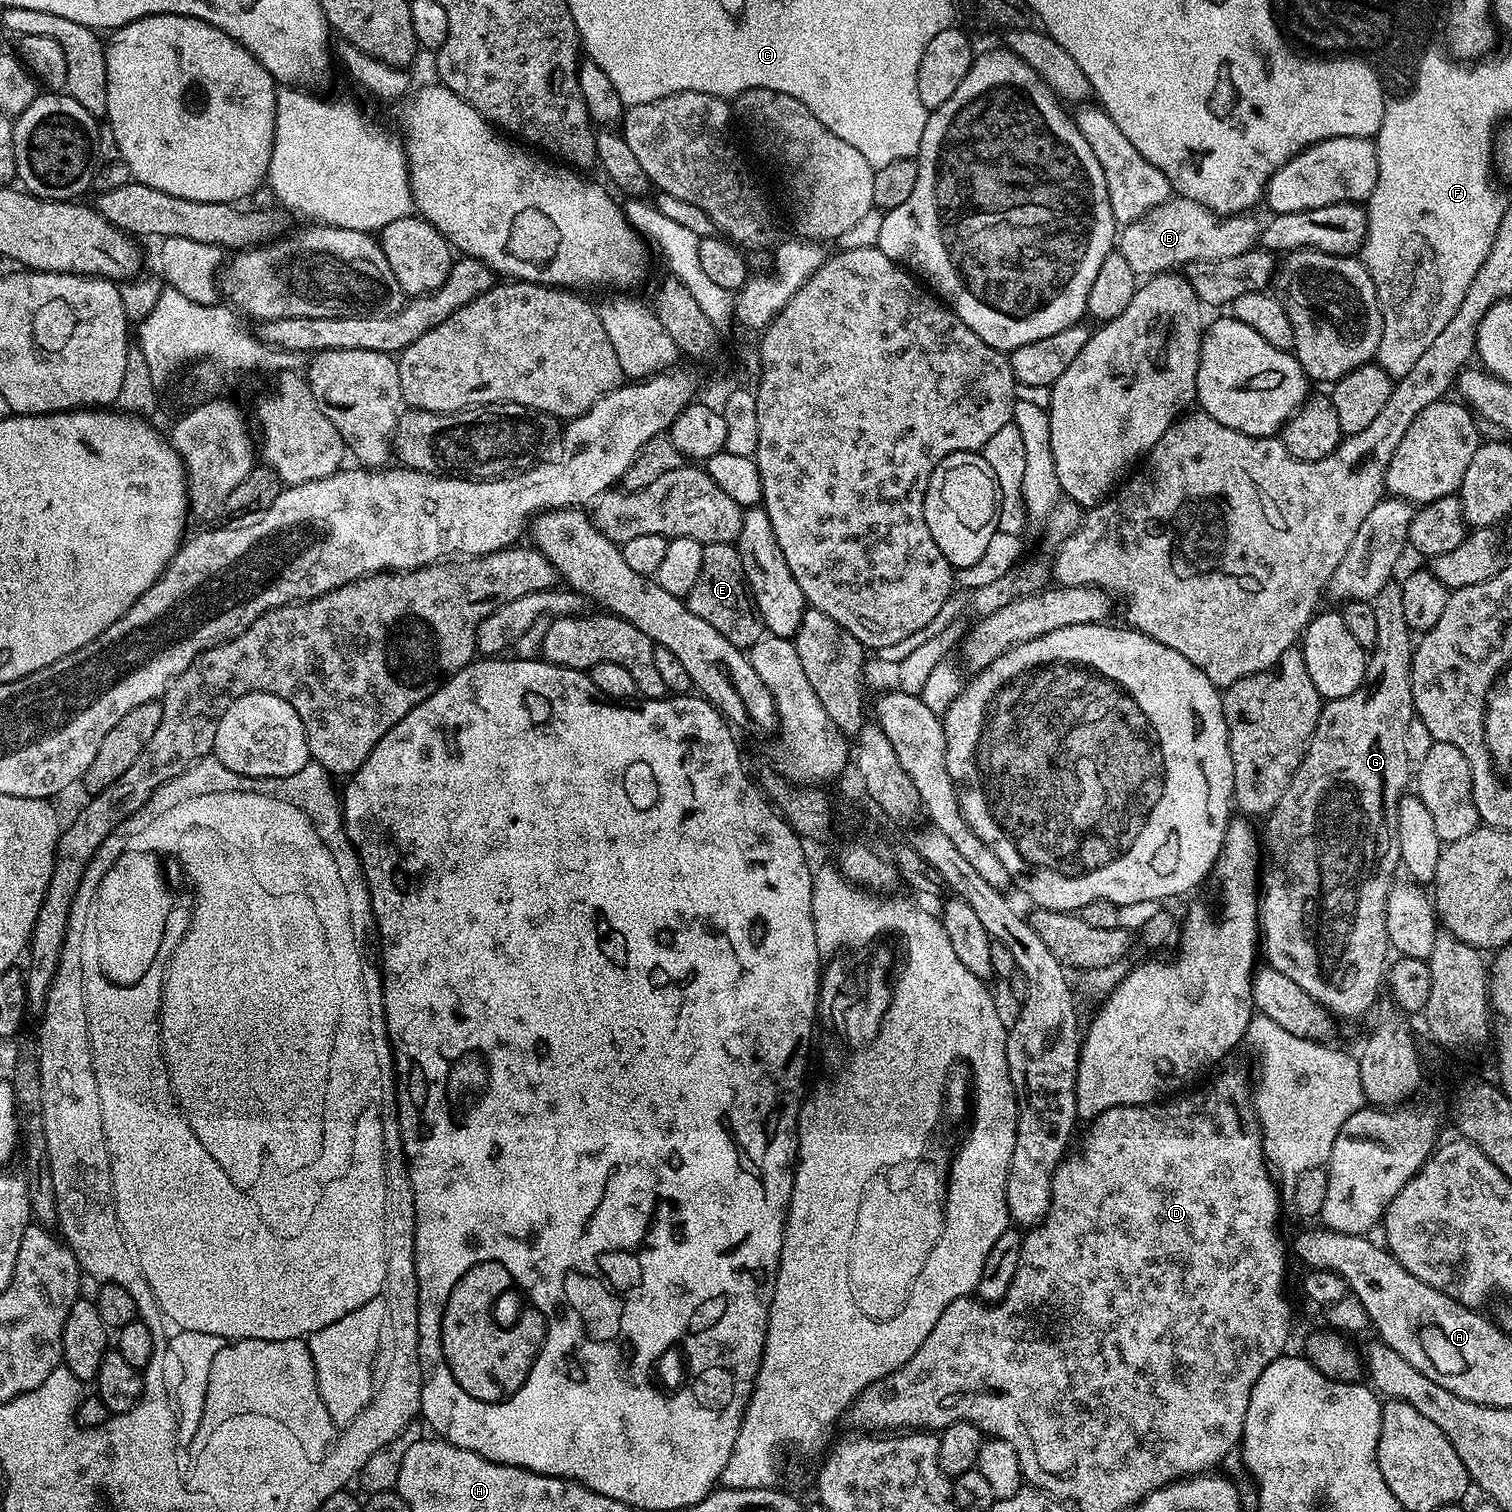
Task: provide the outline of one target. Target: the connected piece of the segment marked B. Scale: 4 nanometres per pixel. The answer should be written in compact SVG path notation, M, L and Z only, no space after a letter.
M1173 195L1164 204L1159 204L1154 210L1150 210L1142 218L1138 218L1134 222L1123 225L1118 232L1118 250L1122 254L1122 258L1126 258L1126 263L1130 265L1130 270L1136 272L1137 277L1147 278L1149 276L1156 276L1160 272L1167 272L1169 270L1176 270L1179 266L1187 266L1192 260L1217 260L1218 258L1234 258L1234 254L1246 254L1252 248L1257 247L1258 241L1262 236L1261 221L1256 221L1252 214L1233 214L1230 216L1217 216L1216 213L1211 212L1206 206L1202 206L1198 202L1194 202L1185 196Z

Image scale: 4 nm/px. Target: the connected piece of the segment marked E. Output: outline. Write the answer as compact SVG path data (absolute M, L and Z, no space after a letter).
M735 543L704 545L702 570L698 570L698 582L694 582L694 590L690 590L686 603L688 609L698 614L698 618L710 622L710 626L714 626L714 630L718 630L726 642L741 650L750 650L754 642L766 634L764 619L756 608Z

